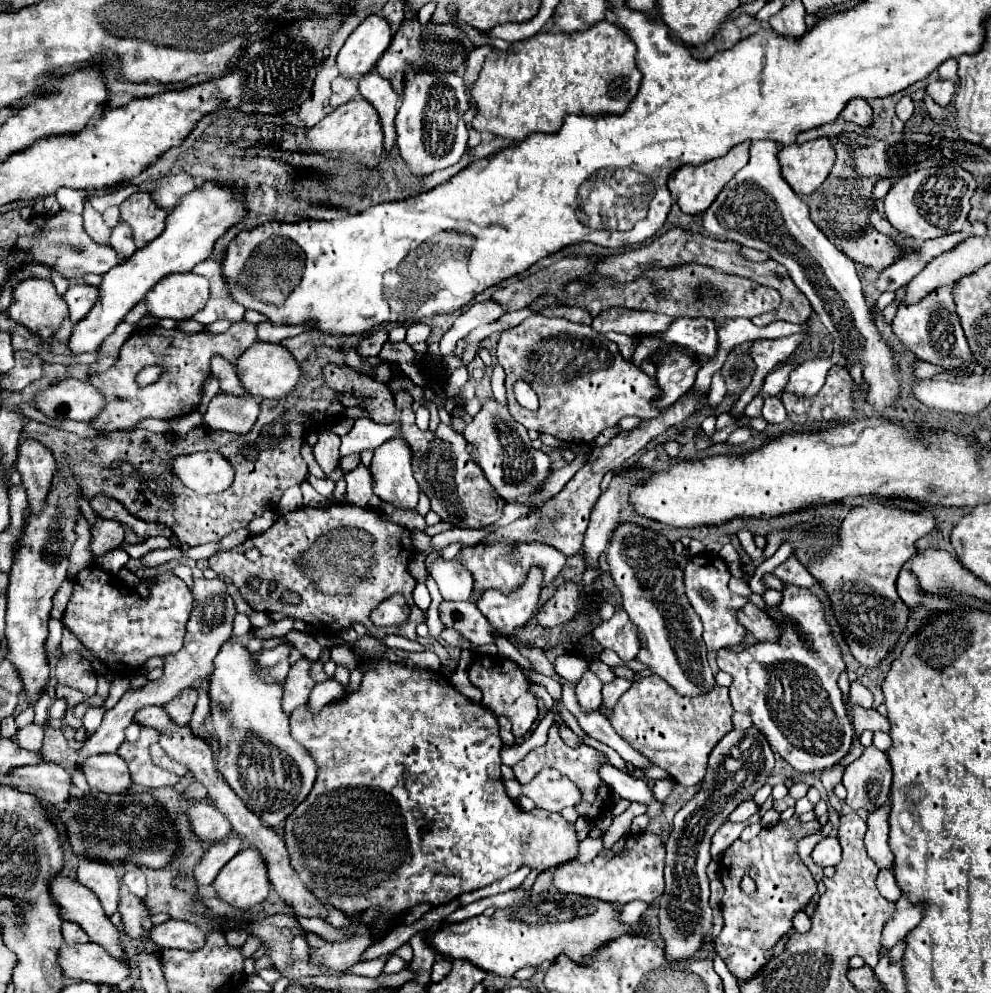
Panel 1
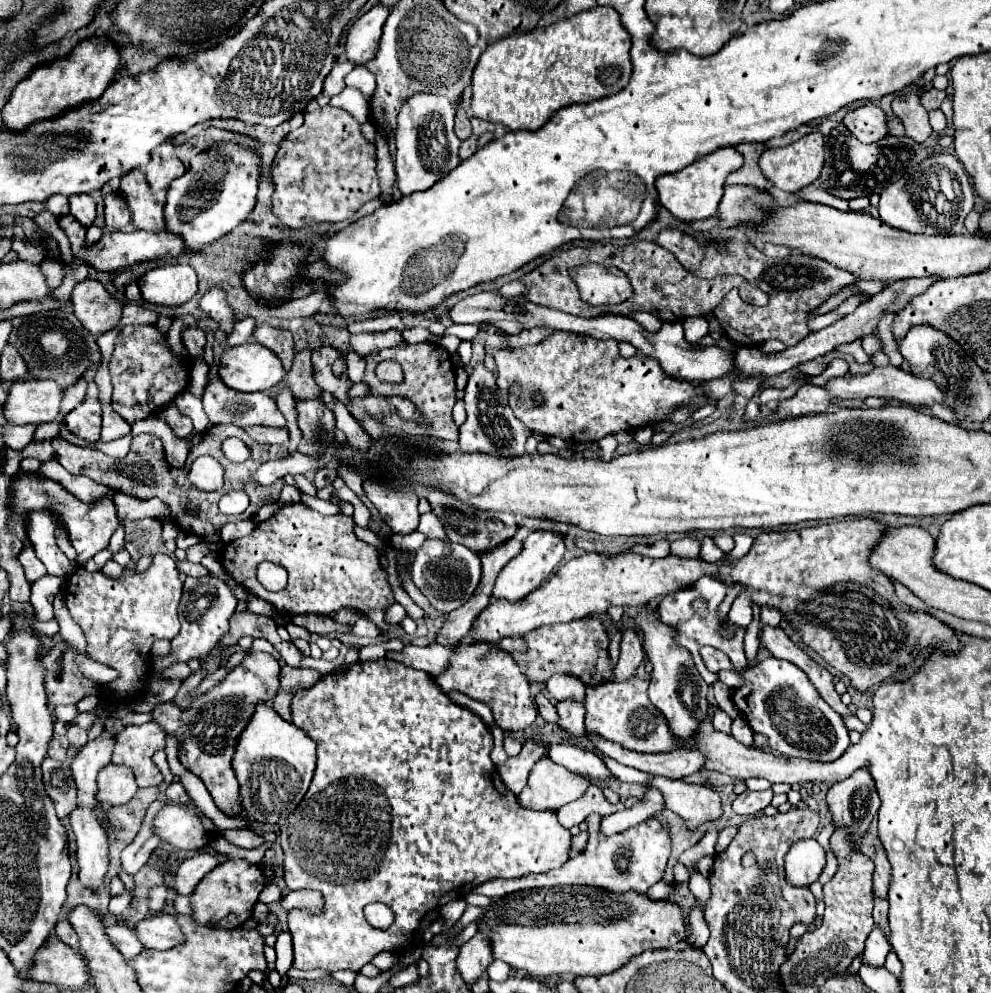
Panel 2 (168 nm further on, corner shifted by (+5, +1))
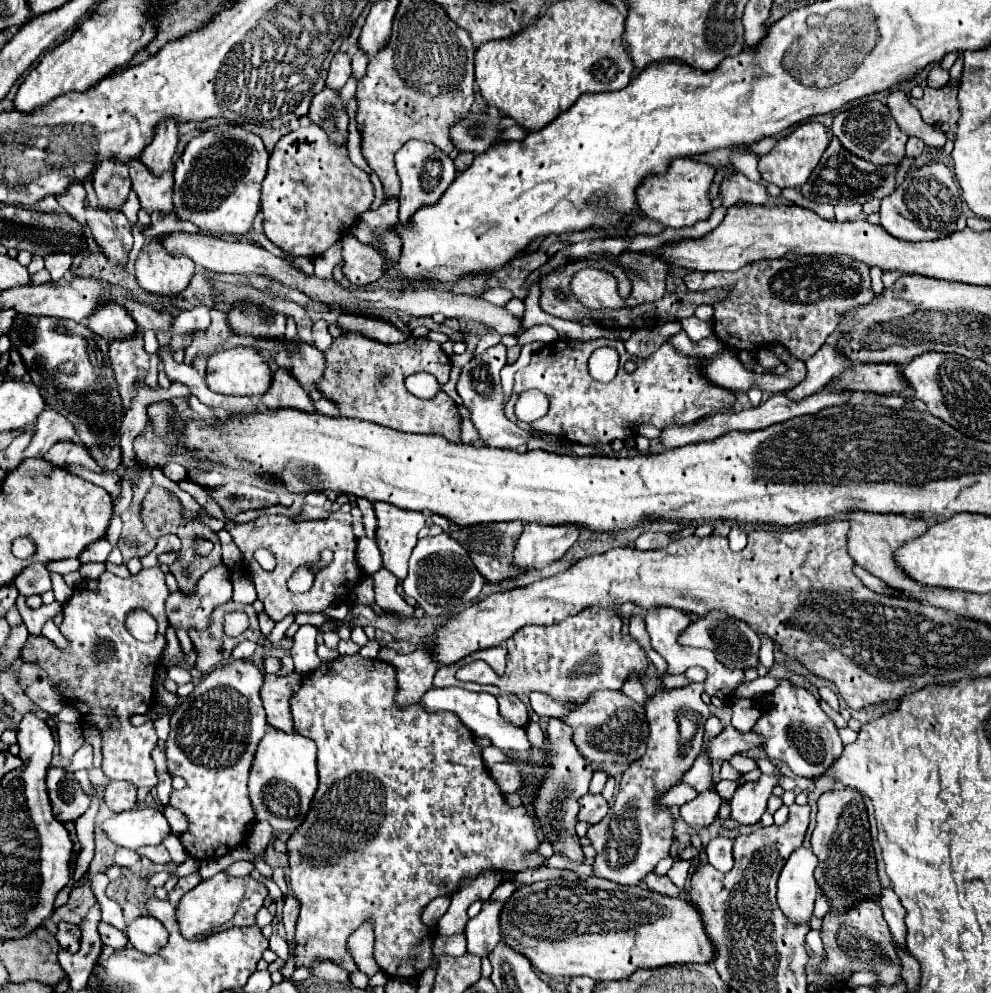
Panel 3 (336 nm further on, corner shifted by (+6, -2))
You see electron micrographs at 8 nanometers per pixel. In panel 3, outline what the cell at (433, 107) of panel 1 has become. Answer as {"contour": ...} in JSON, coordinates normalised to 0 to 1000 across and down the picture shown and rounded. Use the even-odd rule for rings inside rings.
{"contour":[[[420,140],[412,142],[400,154],[400,170],[402,170],[402,178],[406,182],[406,192],[404,192],[404,221],[406,221],[406,225],[410,225],[422,208],[440,204],[460,178],[458,160],[452,154],[448,154],[446,150],[442,150],[436,144],[420,142]]]}

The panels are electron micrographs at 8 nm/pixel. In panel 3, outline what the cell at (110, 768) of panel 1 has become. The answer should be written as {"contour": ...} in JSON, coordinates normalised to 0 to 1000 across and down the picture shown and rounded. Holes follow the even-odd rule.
{"contour":[[[109,787],[105,793],[105,807],[117,819],[135,815],[137,813],[137,793],[129,787]]]}

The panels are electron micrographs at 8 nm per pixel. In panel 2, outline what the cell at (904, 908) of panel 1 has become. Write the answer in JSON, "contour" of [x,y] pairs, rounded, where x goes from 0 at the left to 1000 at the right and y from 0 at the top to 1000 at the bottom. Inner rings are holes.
{"contour":[[[881,935],[879,943],[875,945],[873,959],[871,959],[871,971],[875,973],[893,973],[893,965],[899,959],[899,953],[891,941],[889,935]]]}

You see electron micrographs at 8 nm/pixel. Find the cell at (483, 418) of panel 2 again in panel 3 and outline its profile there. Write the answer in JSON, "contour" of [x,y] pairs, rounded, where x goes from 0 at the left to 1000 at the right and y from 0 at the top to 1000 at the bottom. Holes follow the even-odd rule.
{"contour":[[[503,345],[490,351],[486,358],[480,358],[472,368],[466,370],[464,384],[460,388],[462,398],[474,414],[474,424],[478,426],[486,448],[505,450],[505,452],[521,452],[527,446],[533,446],[539,438],[535,434],[525,432],[509,418],[509,396],[505,388],[505,372],[511,368],[511,347]]]}

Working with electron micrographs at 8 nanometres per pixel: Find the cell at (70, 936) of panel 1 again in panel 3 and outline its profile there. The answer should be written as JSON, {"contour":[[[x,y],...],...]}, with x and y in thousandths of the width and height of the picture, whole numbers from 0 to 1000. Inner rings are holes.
{"contour":[[[59,930],[57,946],[63,956],[67,956],[69,960],[77,960],[81,954],[81,934],[73,930]]]}

